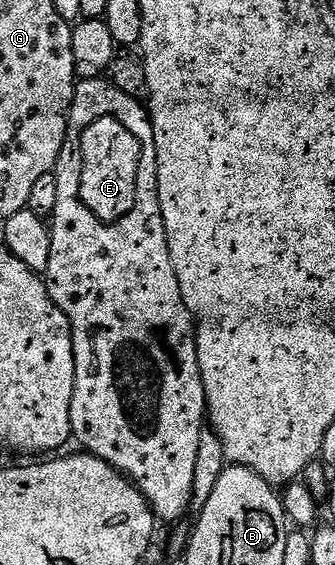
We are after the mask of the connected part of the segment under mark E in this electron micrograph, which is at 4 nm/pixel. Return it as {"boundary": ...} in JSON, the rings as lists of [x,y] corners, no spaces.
{"boundary":[[[101,117],[83,130],[81,200],[101,222],[118,222],[135,206],[135,200],[138,198],[138,174],[143,145],[138,137],[125,128],[119,118]]]}

